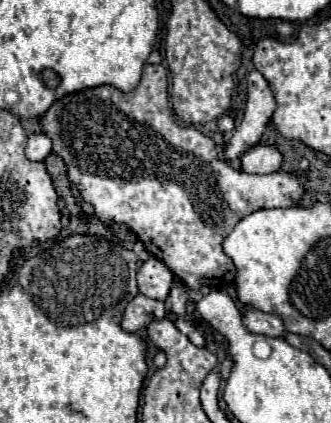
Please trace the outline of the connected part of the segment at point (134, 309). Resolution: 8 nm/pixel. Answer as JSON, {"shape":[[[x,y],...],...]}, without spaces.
{"shape":[[[137,295],[133,301],[127,303],[123,319],[121,319],[121,329],[123,331],[143,331],[145,325],[153,319],[153,317],[165,317],[165,305],[163,301],[155,301],[155,313],[153,313],[153,299],[145,297],[145,295]]]}

